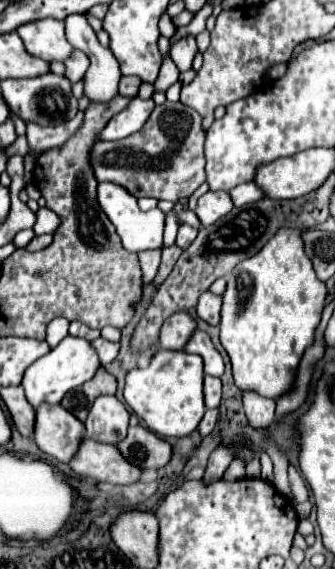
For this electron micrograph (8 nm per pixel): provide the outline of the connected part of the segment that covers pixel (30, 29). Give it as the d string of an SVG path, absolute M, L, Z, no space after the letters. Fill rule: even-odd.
M38 19L32 23L24 23L16 29L20 39L24 41L24 49L40 57L44 61L64 61L70 55L70 43L66 43L64 21L58 19Z

